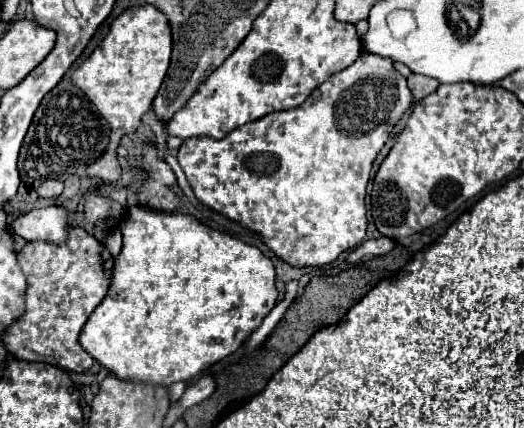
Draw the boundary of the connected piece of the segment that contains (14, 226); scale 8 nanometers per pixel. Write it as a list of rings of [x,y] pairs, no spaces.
[[[59,206],[33,208],[27,214],[21,214],[9,224],[9,232],[17,234],[25,240],[47,240],[47,242],[63,242],[69,228],[67,212]]]

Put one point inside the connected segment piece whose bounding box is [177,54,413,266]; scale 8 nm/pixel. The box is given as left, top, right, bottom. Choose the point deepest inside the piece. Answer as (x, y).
(298, 177)

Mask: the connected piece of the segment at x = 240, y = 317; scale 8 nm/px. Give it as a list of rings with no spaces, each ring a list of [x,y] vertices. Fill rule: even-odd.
[[[131,206],[127,208],[123,220],[119,222],[119,230],[123,234],[123,248],[115,260],[115,270],[113,270],[113,278],[111,278],[111,288],[109,294],[105,296],[105,300],[93,310],[93,314],[89,316],[85,328],[79,334],[79,344],[83,346],[83,350],[87,350],[101,366],[105,366],[115,378],[127,378],[131,382],[143,382],[143,384],[157,384],[157,386],[169,386],[173,382],[187,382],[199,374],[203,374],[209,366],[221,362],[223,358],[231,356],[245,340],[247,336],[257,330],[263,322],[263,318],[273,310],[275,302],[277,302],[277,288],[275,288],[275,268],[271,264],[271,260],[257,250],[255,246],[249,246],[248,243],[235,238],[226,232],[213,230],[205,224],[201,224],[197,218],[187,216],[187,214],[179,214],[179,212],[153,212],[153,210],[145,210],[141,206]]]

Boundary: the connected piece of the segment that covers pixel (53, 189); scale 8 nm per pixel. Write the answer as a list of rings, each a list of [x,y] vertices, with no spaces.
[[[45,180],[39,186],[39,196],[41,198],[53,198],[53,196],[59,196],[59,194],[61,194],[61,182],[59,180]]]

